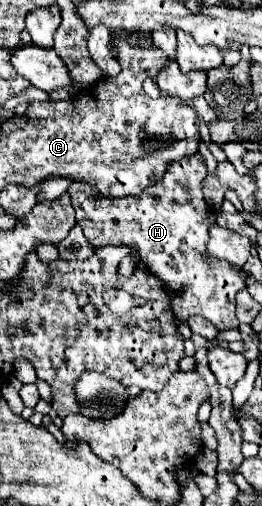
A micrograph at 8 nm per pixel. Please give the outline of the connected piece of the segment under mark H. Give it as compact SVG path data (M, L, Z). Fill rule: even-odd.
M195 153L169 163L165 177L141 195L121 199L101 197L85 181L73 183L69 187L69 195L77 211L77 223L93 249L125 243L139 251L147 269L161 279L163 289L171 289L167 295L177 323L185 323L193 315L201 315L213 321L219 331L237 329L235 295L245 287L245 275L239 267L229 265L227 261L207 257L205 245L209 241L209 227L217 223L217 217L201 193L201 181L205 177L205 159L201 153ZM137 199L143 199L147 213L137 215L137 211L129 213L129 209L125 209L127 203L135 205Z

